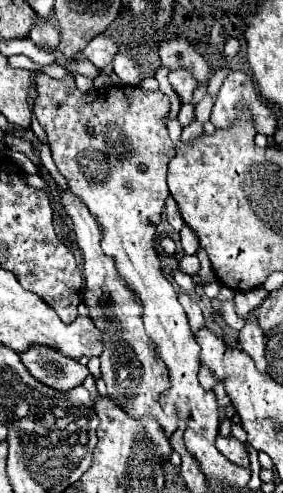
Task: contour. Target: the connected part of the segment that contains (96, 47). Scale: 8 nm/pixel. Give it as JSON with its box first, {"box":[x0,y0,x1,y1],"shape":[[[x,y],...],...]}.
{"box":[76,35,118,67],"shape":[[[98,35],[96,39],[92,39],[86,49],[76,57],[78,61],[80,59],[88,59],[92,61],[96,67],[106,67],[112,63],[114,55],[118,53],[118,43],[110,37],[110,35]]]}

